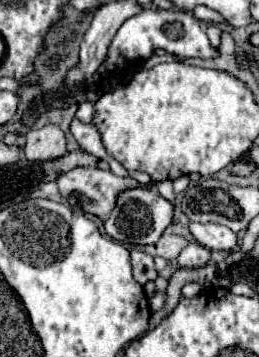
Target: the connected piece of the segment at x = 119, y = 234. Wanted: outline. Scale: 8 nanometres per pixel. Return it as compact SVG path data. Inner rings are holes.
M133 188L119 194L117 206L105 222L105 230L111 238L125 244L155 244L165 228L173 220L173 204L165 200L157 190L149 188Z

